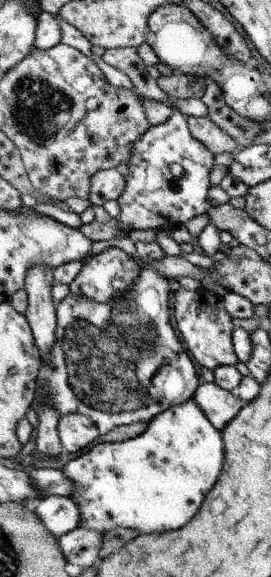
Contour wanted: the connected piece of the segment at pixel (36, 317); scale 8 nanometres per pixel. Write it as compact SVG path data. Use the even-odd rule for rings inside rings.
M34 264L30 270L26 270L23 284L26 293L26 310L23 315L38 348L40 366L46 364L46 356L54 344L55 305L51 296L53 280L53 270L42 264Z

